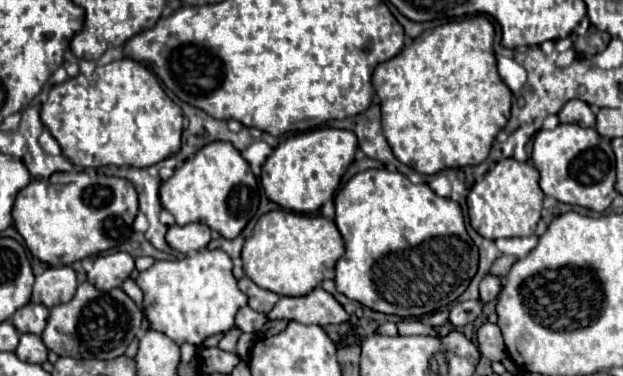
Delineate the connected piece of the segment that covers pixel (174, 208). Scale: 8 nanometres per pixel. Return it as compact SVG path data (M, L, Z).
M214 141L184 161L176 173L160 185L160 201L174 215L178 225L204 223L226 239L234 239L254 217L260 203L258 181L250 165L232 143Z

